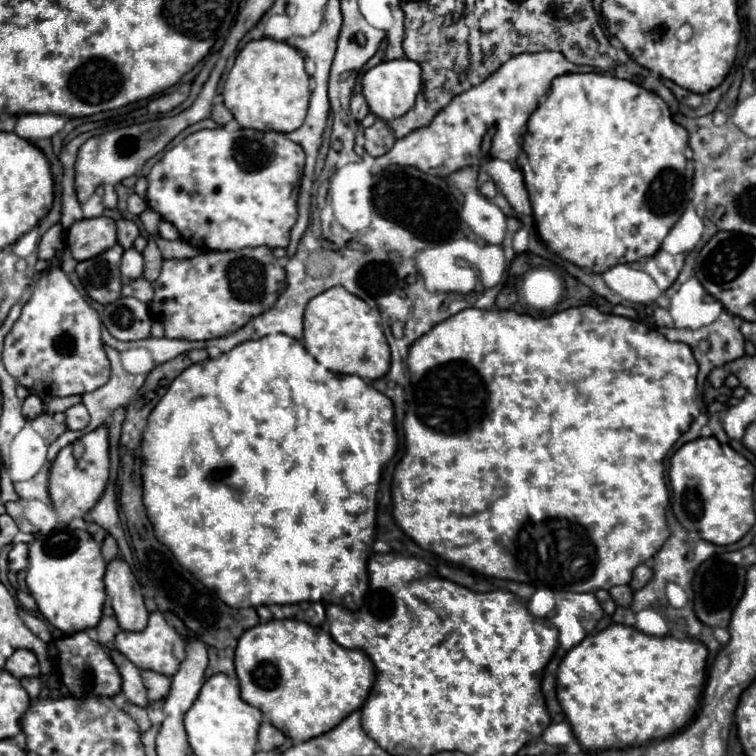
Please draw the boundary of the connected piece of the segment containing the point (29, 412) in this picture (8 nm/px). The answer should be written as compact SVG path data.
M29 395L23 401L23 417L25 419L35 419L41 413L43 413L43 401L37 395Z

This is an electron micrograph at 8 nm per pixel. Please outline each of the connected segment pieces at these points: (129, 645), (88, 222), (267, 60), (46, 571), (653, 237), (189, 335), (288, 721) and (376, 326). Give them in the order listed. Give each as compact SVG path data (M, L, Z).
M155 611L151 613L149 625L139 632L126 632L121 630L115 637L115 647L119 653L123 653L135 667L139 669L151 669L157 673L163 673L167 677L175 675L181 661L185 659L185 643L179 637L179 633L165 621L163 613Z
M111 217L81 219L67 231L67 249L77 261L91 259L117 243L115 221Z
M269 37L249 41L237 55L225 83L223 99L225 107L233 113L245 129L291 133L299 129L307 115L309 105L309 75L301 53L285 41Z
M55 529L47 535L37 535L29 545L27 587L41 615L65 635L73 635L95 627L101 621L105 603L105 575L107 563L101 555L101 545L81 529Z
M567 73L567 75L553 79L547 99L529 117L527 132L522 138L523 153L518 158L518 166L523 173L539 237L545 241L545 245L551 251L555 251L557 255L561 255L563 259L567 259L579 267L591 269L593 273L603 273L617 263L633 263L643 257L655 255L659 251L665 235L669 233L669 229L677 223L677 219L685 211L683 199L685 199L687 159L685 159L683 151L687 147L687 137L689 137L687 129L671 119L671 113L663 105L663 99L659 95L655 95L627 79L617 79L617 77L611 77L605 73Z
M245 247L239 251L205 251L193 259L167 259L157 281L153 281L155 295L149 303L151 317L165 327L165 337L187 339L187 341L207 341L223 337L241 329L249 319L269 311L277 297L285 289L285 269L279 259L273 257L271 247Z
M271 619L245 631L235 651L235 669L241 685L241 699L257 707L269 723L273 723L295 743L319 737L339 725L349 713L359 711L371 691L371 685L375 683L373 663L363 651L345 649L321 627L313 627L297 619Z
M331 287L307 303L303 345L323 367L333 373L379 379L389 371L391 363L391 351L380 321L381 315L376 307L370 307L343 287Z

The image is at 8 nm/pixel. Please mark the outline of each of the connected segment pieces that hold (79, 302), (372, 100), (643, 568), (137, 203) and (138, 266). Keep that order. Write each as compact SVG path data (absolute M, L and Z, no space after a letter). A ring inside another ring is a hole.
M59 267L47 269L37 279L31 299L3 341L3 365L19 385L39 395L83 395L109 381L111 367L101 341L99 315Z
M395 59L395 61L381 61L377 67L369 69L363 75L363 97L369 103L369 111L383 121L393 121L405 115L421 89L421 67L411 59Z
M639 565L635 571L633 571L633 579L631 579L631 589L637 591L641 587L645 587L649 583L649 579L653 577L653 569L649 565Z
M131 193L129 199L127 199L127 209L129 209L129 213L133 213L133 215L141 215L141 213L147 209L147 205L145 205L143 197L139 197L137 193Z
M127 249L121 259L121 279L123 283L131 283L143 275L143 255L137 249Z

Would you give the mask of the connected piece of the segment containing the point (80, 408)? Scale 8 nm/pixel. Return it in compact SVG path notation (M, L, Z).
M83 403L73 405L65 411L65 423L69 429L85 429L89 425L89 411L85 409Z

